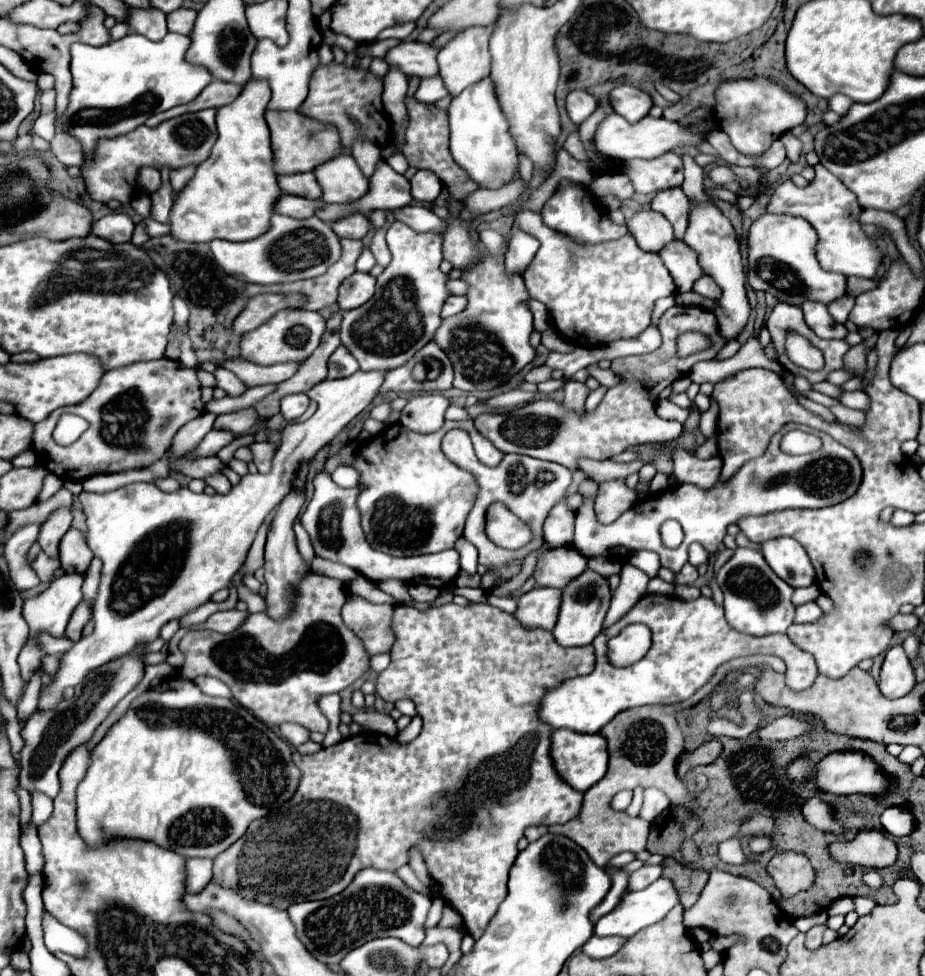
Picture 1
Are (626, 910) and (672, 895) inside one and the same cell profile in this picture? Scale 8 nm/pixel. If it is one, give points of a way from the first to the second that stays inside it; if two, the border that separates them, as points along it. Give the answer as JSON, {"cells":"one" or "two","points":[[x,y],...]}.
{"cells":"one","points":[[649,910]]}

